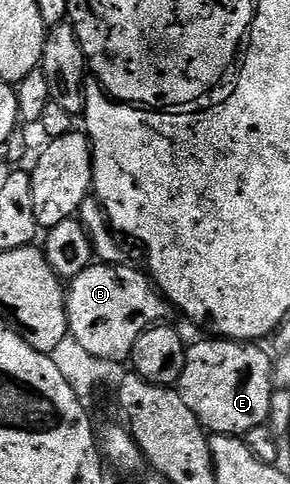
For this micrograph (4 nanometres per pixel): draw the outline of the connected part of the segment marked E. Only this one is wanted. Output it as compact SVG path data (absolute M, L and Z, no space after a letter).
M208 340L196 342L187 347L188 355L182 368L178 389L186 408L200 419L200 425L212 434L231 434L248 436L251 430L268 422L268 413L274 393L274 358L263 350L263 345L246 342L229 342L227 340Z

